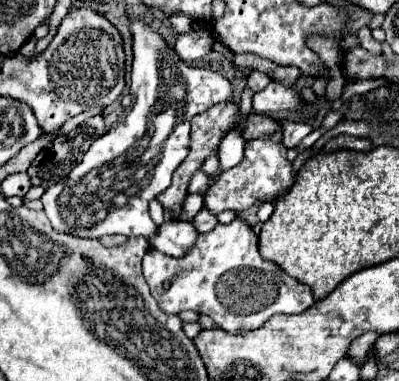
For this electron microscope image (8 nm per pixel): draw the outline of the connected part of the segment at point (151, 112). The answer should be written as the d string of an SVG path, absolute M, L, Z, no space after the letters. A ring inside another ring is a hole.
M128 17L130 31L132 31L132 85L130 93L134 97L132 105L118 117L118 123L110 127L108 133L104 133L100 139L94 141L94 145L86 151L82 161L68 173L68 177L50 189L40 197L44 203L44 211L52 223L52 227L60 233L70 233L84 239L102 239L106 235L126 235L126 237L144 237L150 239L158 233L158 225L152 221L148 213L148 203L162 193L170 181L174 169L184 161L188 155L188 143L190 143L190 119L212 105L218 103L230 103L232 101L232 85L230 81L214 71L214 69L196 69L188 67L180 57L170 49L168 41L156 33L144 19L140 17ZM172 111L174 113L174 127L170 133L158 143L160 137L156 137L158 131L158 117L162 113Z

